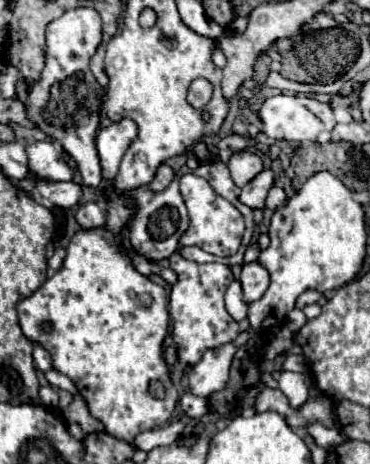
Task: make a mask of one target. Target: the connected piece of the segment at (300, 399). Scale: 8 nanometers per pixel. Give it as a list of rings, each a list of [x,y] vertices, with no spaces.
[[[282,370],[278,384],[280,384],[280,390],[288,396],[290,404],[294,408],[302,406],[308,400],[308,376],[306,374],[296,374],[296,372]]]

